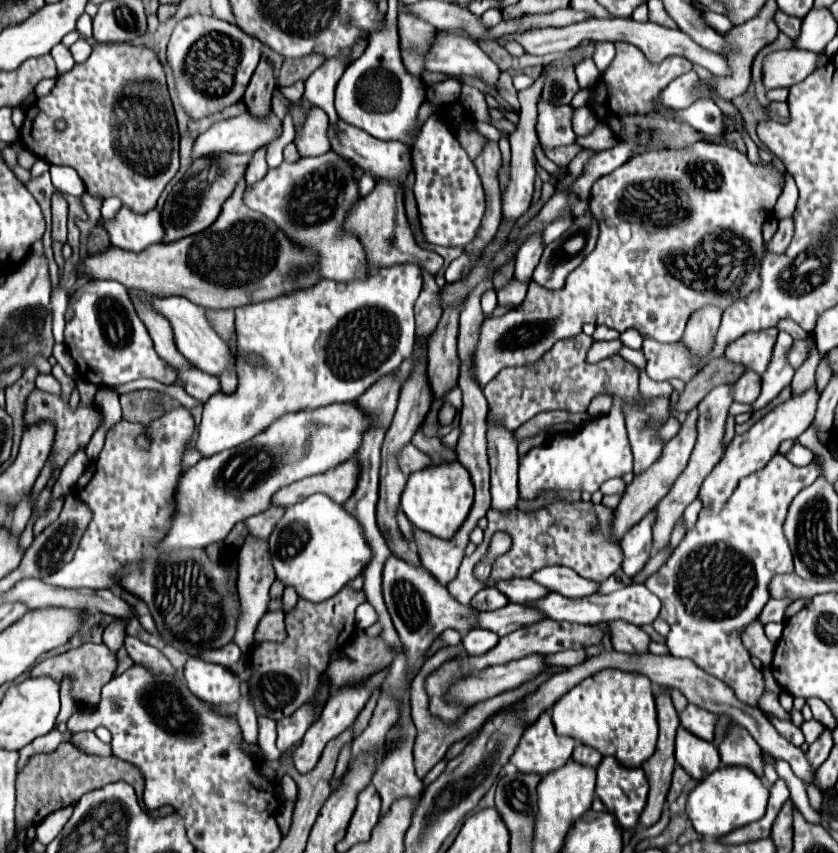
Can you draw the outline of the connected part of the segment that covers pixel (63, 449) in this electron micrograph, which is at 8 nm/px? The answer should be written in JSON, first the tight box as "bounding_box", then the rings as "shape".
{"bounding_box":[25,364,103,474],"shape":[[[59,364],[53,366],[53,372],[51,372],[59,384],[61,384],[61,394],[49,394],[49,392],[41,392],[39,388],[35,388],[35,392],[31,392],[31,396],[27,398],[27,408],[25,408],[25,428],[33,426],[33,424],[39,424],[43,420],[49,420],[55,424],[55,442],[53,442],[53,474],[61,472],[63,466],[67,464],[67,460],[79,450],[79,448],[85,448],[93,436],[93,432],[99,428],[101,420],[103,420],[103,412],[99,406],[95,404],[79,404],[75,410],[71,410],[69,406],[69,398],[71,398],[71,390],[75,386],[73,378],[69,378],[63,368]]]}

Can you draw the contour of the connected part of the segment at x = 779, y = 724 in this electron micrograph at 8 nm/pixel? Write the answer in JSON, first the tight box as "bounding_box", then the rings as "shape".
{"bounding_box":[771,716,805,746],"shape":[[[771,716],[771,724],[773,724],[773,726],[775,726],[775,730],[777,730],[785,740],[789,740],[791,744],[801,746],[801,744],[805,742],[801,728],[797,728],[795,724],[785,722],[785,720],[779,720],[779,718],[775,718],[775,716]]]}

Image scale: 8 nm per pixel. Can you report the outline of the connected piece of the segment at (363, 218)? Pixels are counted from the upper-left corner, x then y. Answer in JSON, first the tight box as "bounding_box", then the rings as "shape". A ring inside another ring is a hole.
{"bounding_box":[345,178,443,274],"shape":[[[379,178],[377,186],[373,188],[371,194],[367,194],[365,198],[361,198],[355,208],[349,212],[347,220],[345,220],[345,228],[349,228],[351,232],[355,232],[365,248],[367,254],[371,258],[373,264],[383,264],[383,266],[395,266],[395,264],[417,264],[423,270],[427,270],[429,274],[437,274],[443,268],[443,258],[439,254],[435,254],[433,250],[423,250],[417,246],[411,226],[405,218],[405,208],[403,208],[403,188],[399,180],[385,180]]]}

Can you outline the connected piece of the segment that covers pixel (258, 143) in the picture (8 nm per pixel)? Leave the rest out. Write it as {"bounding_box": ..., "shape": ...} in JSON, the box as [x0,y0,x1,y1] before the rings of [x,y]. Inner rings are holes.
{"bounding_box":[191,112,281,160],"shape":[[[245,112],[241,116],[217,122],[207,132],[199,134],[191,152],[191,160],[223,152],[251,154],[257,148],[269,144],[279,134],[281,120],[275,114],[269,114],[263,120],[253,120]]]}

